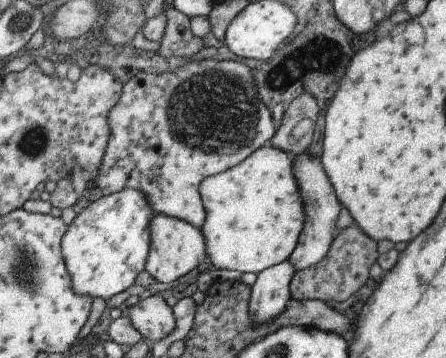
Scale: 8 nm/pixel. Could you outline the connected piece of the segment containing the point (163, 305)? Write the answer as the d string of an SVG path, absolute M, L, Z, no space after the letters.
M163 294L140 300L130 309L130 316L149 342L163 341L177 329L176 311Z

